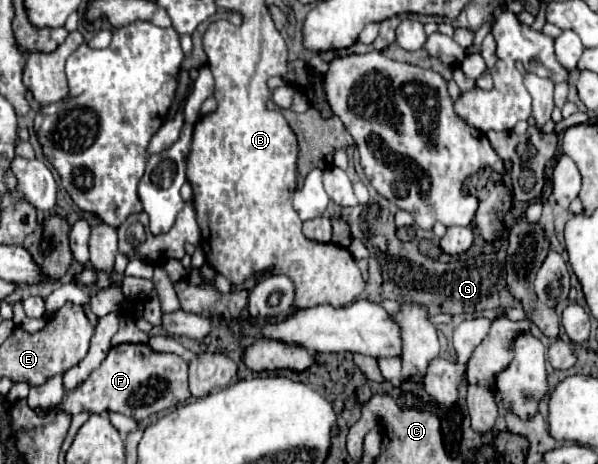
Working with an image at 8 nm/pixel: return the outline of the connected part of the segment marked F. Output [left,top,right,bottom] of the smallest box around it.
[57,345,191,421]

